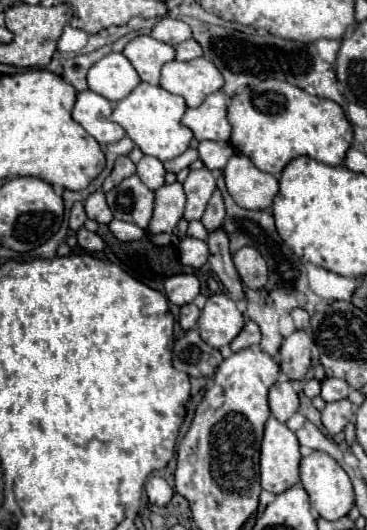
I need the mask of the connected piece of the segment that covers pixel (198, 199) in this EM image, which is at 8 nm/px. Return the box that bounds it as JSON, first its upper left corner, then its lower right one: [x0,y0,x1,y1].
[183,168,215,222]

